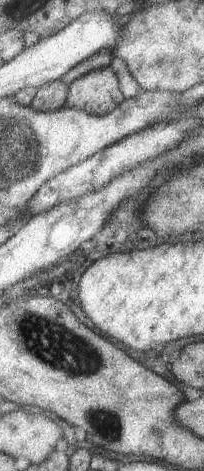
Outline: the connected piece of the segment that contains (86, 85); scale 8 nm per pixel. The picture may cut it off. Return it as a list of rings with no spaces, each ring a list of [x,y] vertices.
[[[110,66],[81,76],[69,84],[68,107],[95,115],[112,112],[124,102],[118,73]]]

